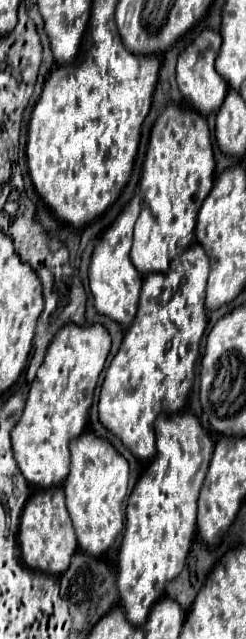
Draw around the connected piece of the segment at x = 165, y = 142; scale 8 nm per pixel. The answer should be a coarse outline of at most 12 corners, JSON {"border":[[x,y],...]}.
{"border":[[168,103],[142,169],[130,257],[162,273],[194,241],[214,155],[204,117]]}

